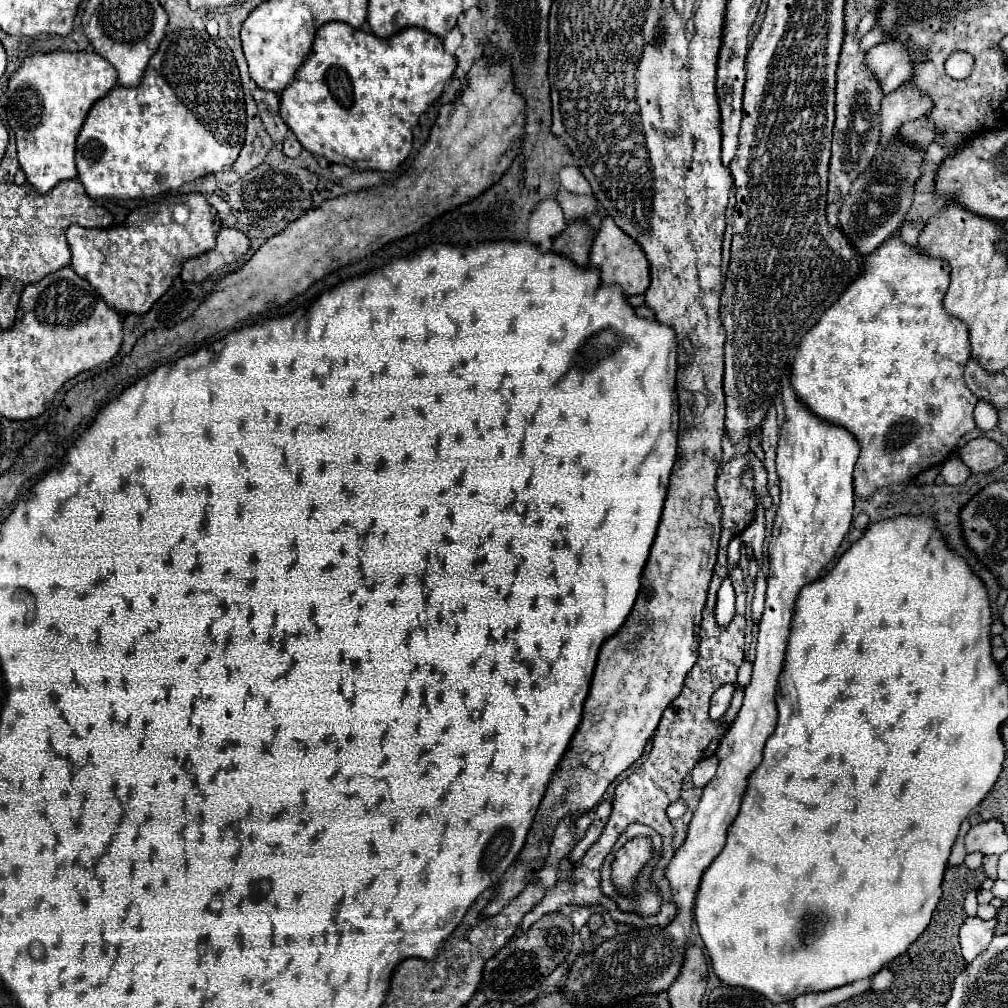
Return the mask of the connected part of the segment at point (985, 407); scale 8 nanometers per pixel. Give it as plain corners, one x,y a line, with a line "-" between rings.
980,400
980,402
976,404
974,418
976,418
976,426
978,426
980,430
992,430
992,428
998,424
998,410
994,408
994,404

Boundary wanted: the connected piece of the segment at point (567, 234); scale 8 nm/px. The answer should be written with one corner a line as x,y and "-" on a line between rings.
572,220
566,222
564,232
554,238
552,250
562,256
568,256
578,266
588,266
588,254
592,242
594,242
594,228
584,220

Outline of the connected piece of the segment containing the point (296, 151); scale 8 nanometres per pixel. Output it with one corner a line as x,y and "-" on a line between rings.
290,132
288,136
286,136
286,140
282,142
282,152
286,154
286,156
290,156
290,158
296,158
296,156
300,156
300,152
302,152
302,146
300,146
300,142
296,140
296,136

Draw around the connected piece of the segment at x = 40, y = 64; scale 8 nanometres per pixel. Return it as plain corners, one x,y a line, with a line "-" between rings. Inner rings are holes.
94,50
32,54
8,80
6,124
16,138
20,168
42,194
62,180
76,178
74,150
82,122
92,104
116,86
116,80
114,66

